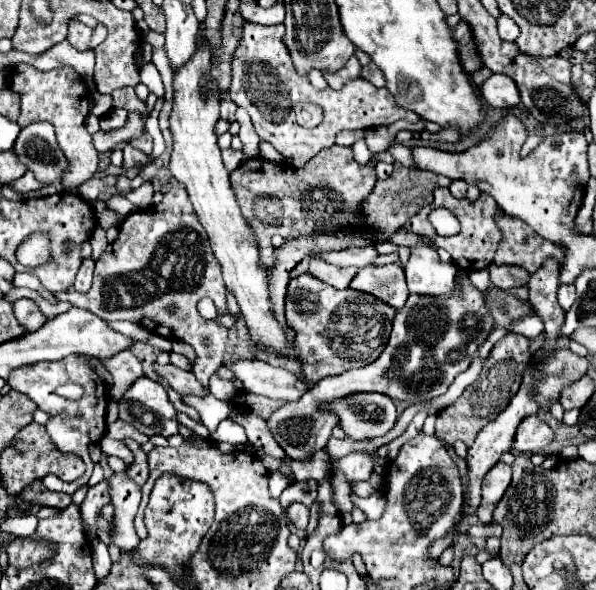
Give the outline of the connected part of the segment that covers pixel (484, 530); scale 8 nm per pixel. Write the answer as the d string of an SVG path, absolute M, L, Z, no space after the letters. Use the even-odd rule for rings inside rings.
M498 524L478 526L473 525L468 528L467 534L472 537L481 537L488 539L491 536L500 538L502 535L502 528Z

